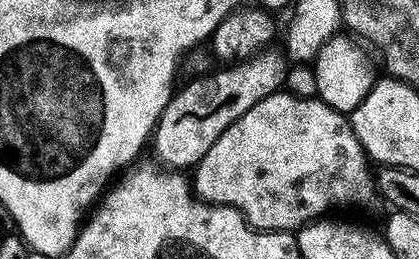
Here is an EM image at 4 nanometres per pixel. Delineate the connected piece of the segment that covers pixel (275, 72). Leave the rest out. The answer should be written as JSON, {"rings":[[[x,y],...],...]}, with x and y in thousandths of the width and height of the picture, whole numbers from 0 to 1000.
{"rings":[[[640,178],[594,232],[525,263],[532,266],[506,293],[475,293],[451,313],[430,355],[425,344],[411,367],[394,409],[365,514],[368,614],[382,637],[413,656],[446,656],[437,649],[473,637],[508,548],[551,475],[623,382],[642,378],[678,336],[690,255],[668,189],[663,201],[656,178]]]}

